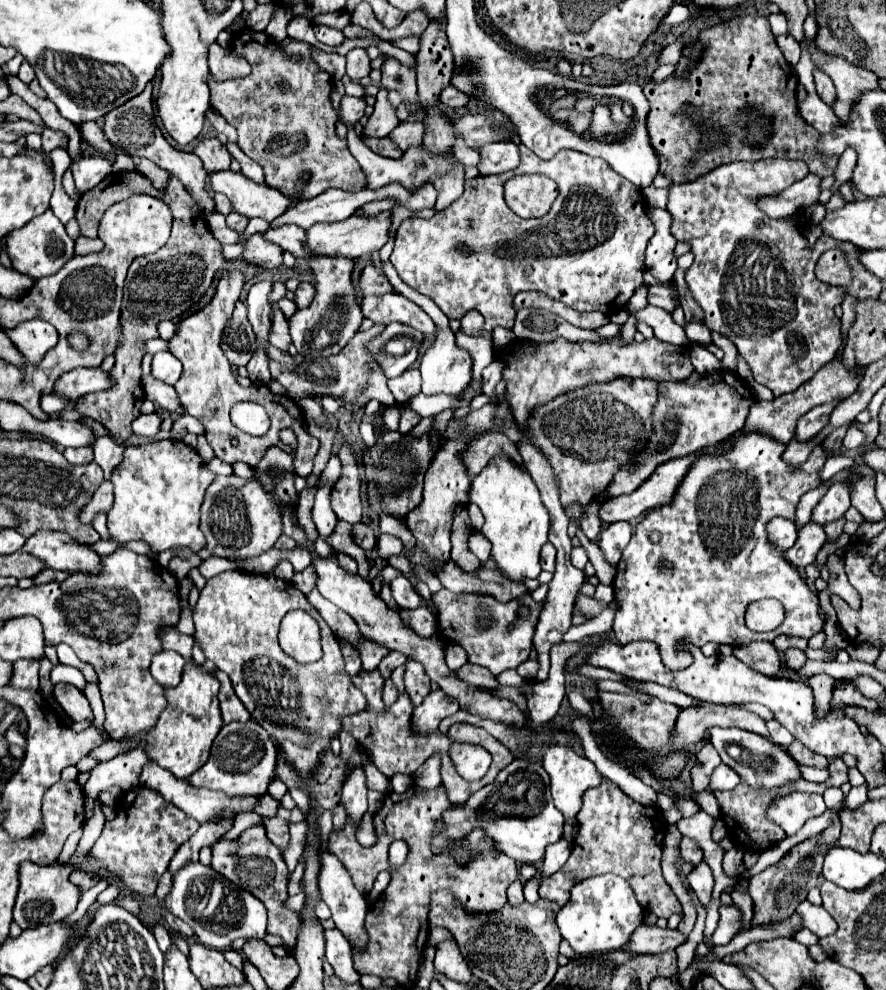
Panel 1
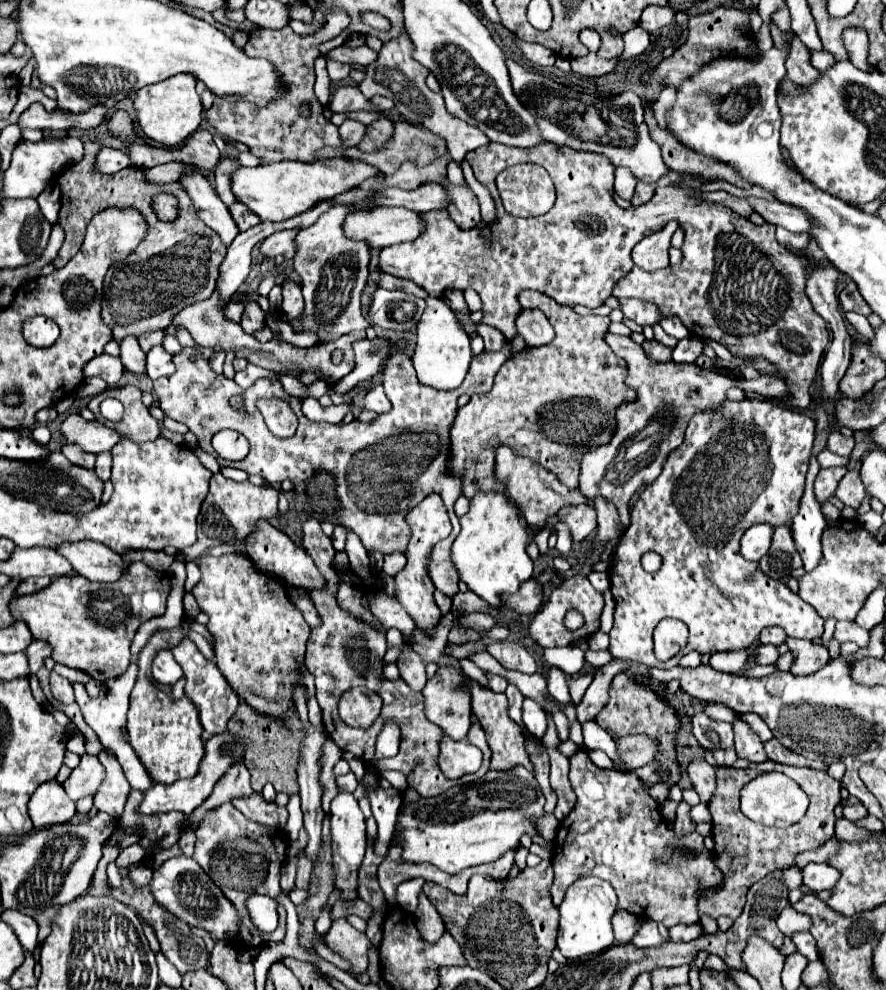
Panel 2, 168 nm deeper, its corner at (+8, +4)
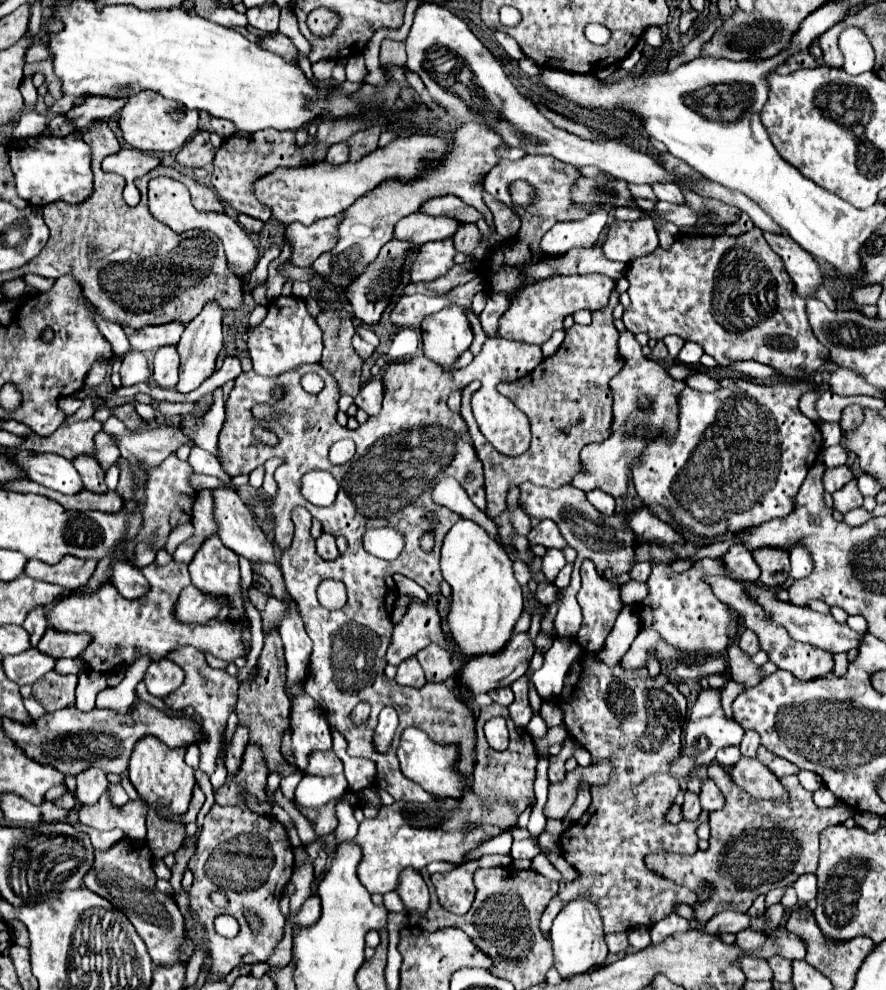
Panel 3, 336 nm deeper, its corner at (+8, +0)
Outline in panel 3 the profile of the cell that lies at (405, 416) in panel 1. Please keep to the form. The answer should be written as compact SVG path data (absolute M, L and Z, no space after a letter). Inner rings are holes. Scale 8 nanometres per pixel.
M380 380L366 382L360 388L358 396L354 398L354 404L358 408L362 408L364 412L368 412L370 416L376 414L376 412L380 412L380 404L382 404L382 382Z

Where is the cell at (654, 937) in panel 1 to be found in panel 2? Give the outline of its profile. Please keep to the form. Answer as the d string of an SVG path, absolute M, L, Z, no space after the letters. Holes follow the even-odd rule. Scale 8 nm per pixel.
M678 924L678 926L672 926L668 930L668 934L670 934L670 942L692 942L698 936L702 936L704 930L702 930L700 924L692 924L692 926Z

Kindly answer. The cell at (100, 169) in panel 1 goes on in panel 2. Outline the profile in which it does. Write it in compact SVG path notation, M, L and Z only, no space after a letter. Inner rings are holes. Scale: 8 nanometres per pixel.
M100 148L100 152L96 154L96 162L94 162L94 170L102 172L102 174L116 174L118 170L130 166L130 160L126 156L126 152L122 150L114 150L114 148Z

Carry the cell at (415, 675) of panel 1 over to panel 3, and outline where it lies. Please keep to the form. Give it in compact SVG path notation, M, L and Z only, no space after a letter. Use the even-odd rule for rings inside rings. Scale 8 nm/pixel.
M408 658L404 660L400 666L398 666L398 672L396 672L396 684L400 686L414 686L414 688L420 688L426 684L426 678L424 678L424 672L422 672L422 666L418 664L416 658Z

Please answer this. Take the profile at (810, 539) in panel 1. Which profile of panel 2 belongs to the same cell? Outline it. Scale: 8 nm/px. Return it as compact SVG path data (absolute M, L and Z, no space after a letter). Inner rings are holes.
M790 526L774 528L772 548L760 560L760 568L776 580L788 580L792 570L802 568L802 556L796 550L796 542L792 538L792 528Z

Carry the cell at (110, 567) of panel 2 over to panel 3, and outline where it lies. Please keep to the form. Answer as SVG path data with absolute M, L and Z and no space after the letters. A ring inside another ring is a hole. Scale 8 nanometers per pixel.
M130 562L112 564L112 586L124 596L124 598L140 598L144 592L150 590L148 580L142 576L140 570L136 570Z

